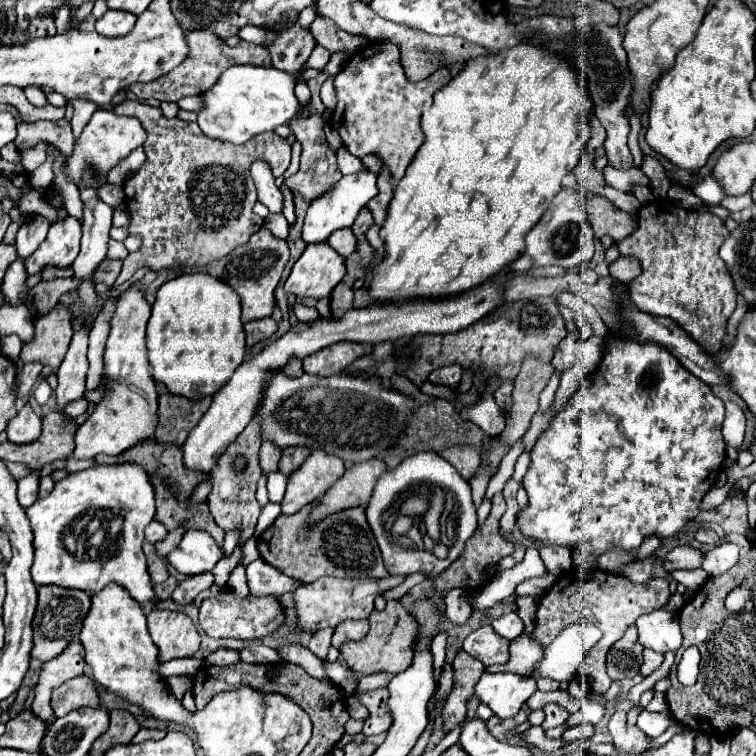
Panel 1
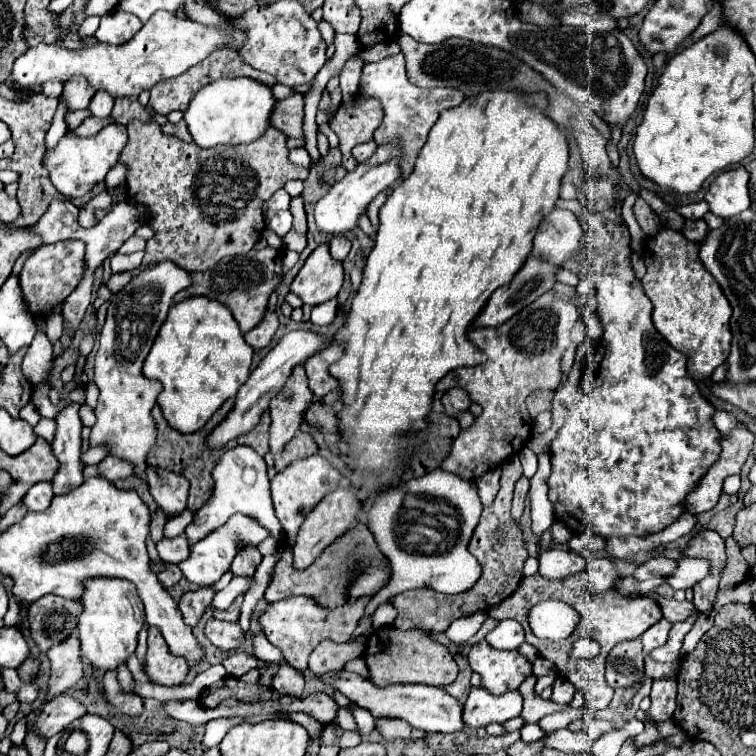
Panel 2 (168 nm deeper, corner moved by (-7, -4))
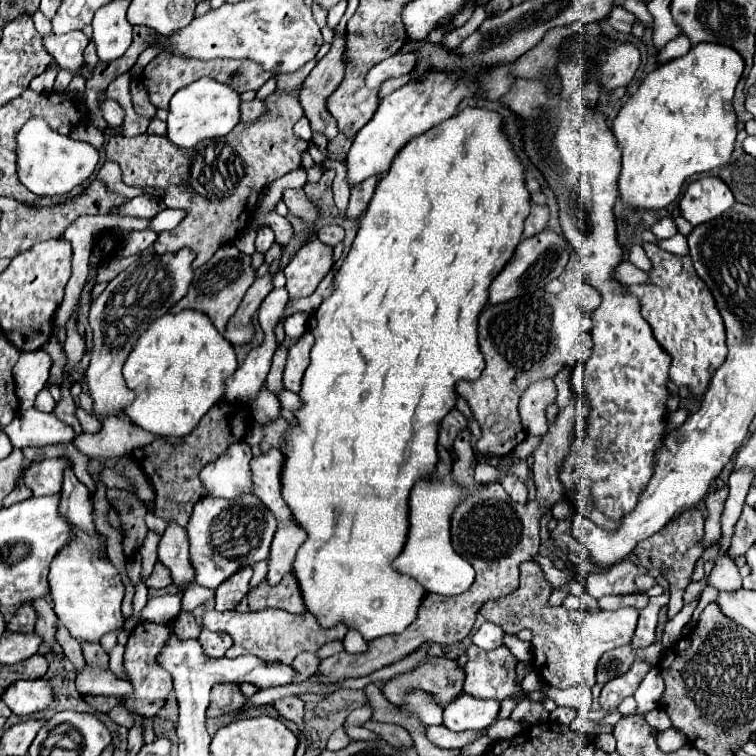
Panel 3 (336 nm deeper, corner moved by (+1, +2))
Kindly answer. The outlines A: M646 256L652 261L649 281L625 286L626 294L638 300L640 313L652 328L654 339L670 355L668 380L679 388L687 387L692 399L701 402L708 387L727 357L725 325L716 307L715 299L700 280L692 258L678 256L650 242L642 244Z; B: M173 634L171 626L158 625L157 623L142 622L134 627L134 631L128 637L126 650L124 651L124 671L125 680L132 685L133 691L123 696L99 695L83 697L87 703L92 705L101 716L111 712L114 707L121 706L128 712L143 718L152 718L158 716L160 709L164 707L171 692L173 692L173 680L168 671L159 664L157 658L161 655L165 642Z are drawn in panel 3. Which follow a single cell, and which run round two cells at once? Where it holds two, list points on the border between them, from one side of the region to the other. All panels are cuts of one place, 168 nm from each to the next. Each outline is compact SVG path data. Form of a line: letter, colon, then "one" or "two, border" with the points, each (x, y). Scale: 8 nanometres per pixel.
A: one
B: one

